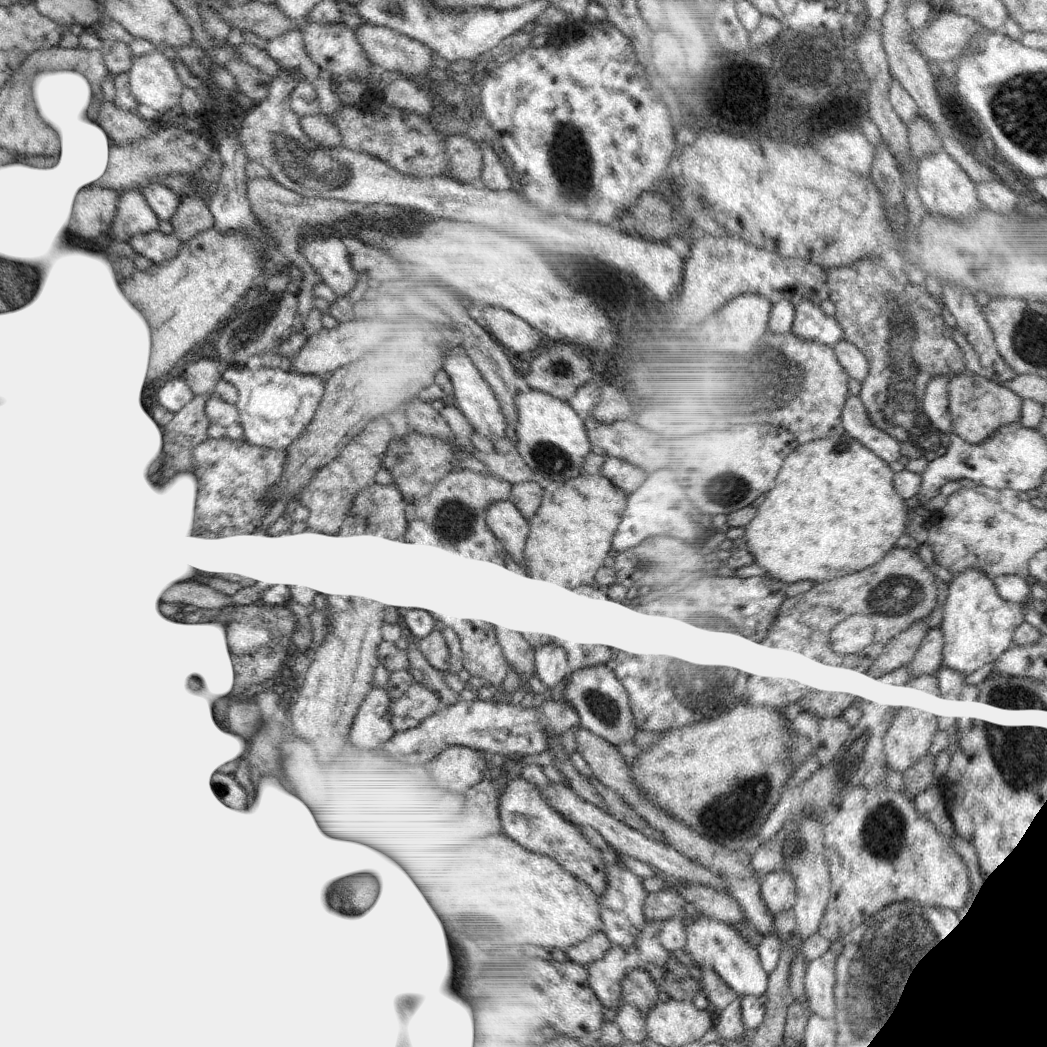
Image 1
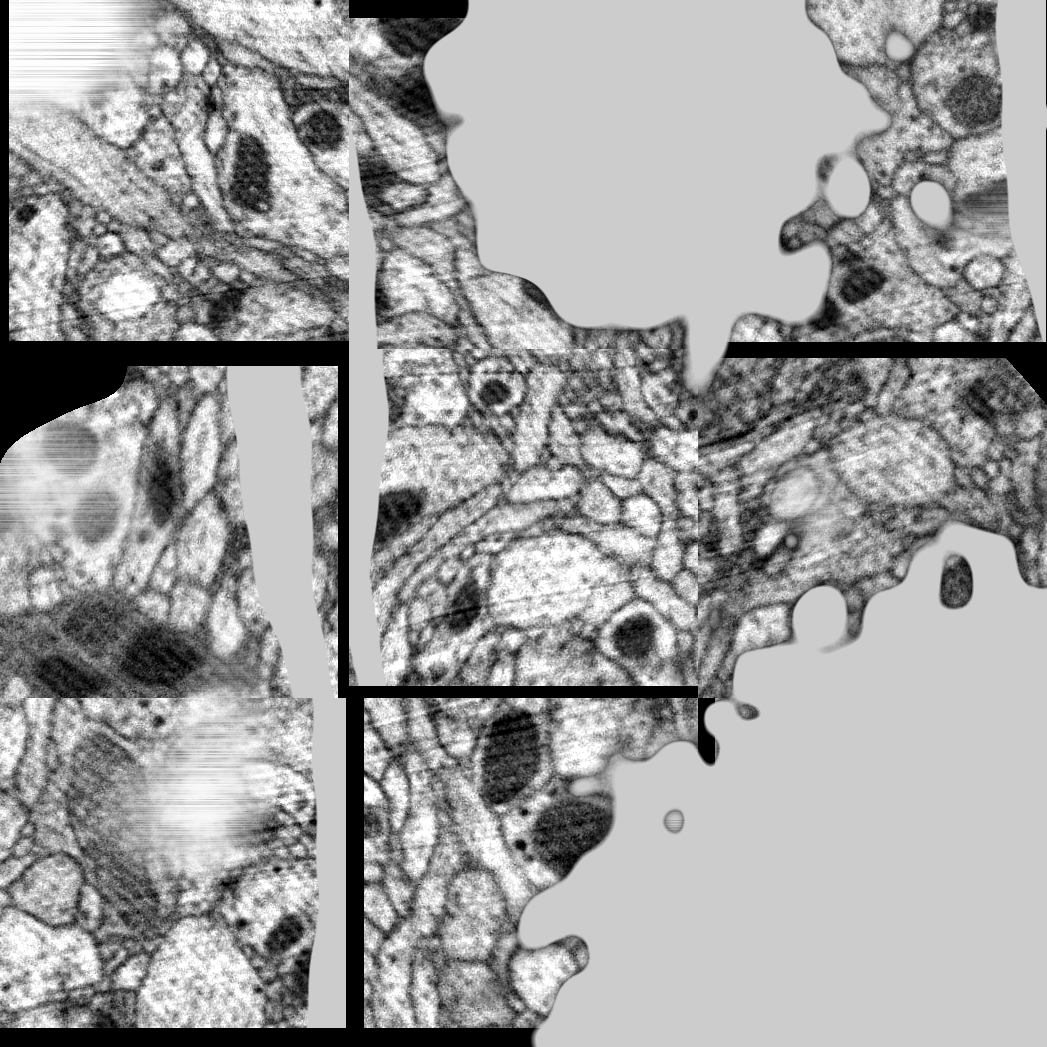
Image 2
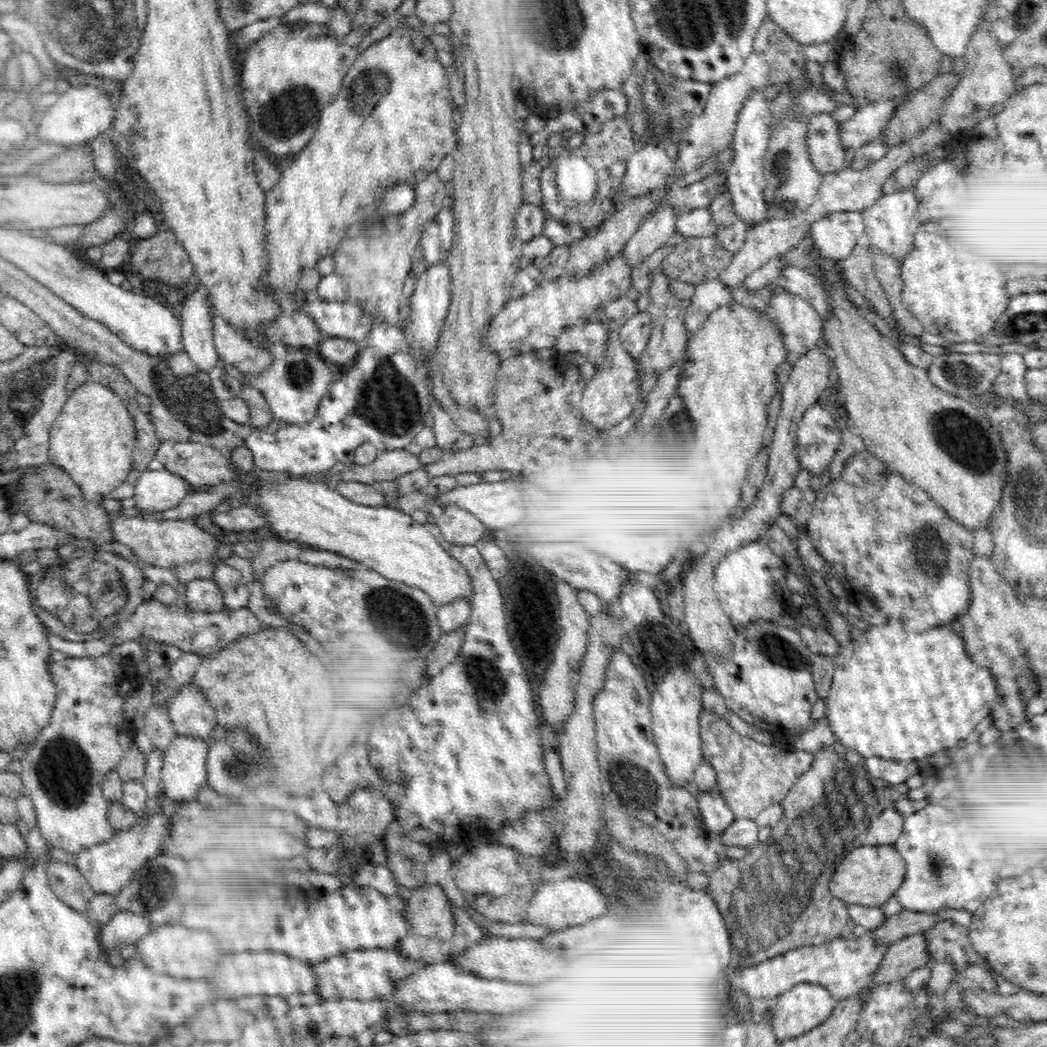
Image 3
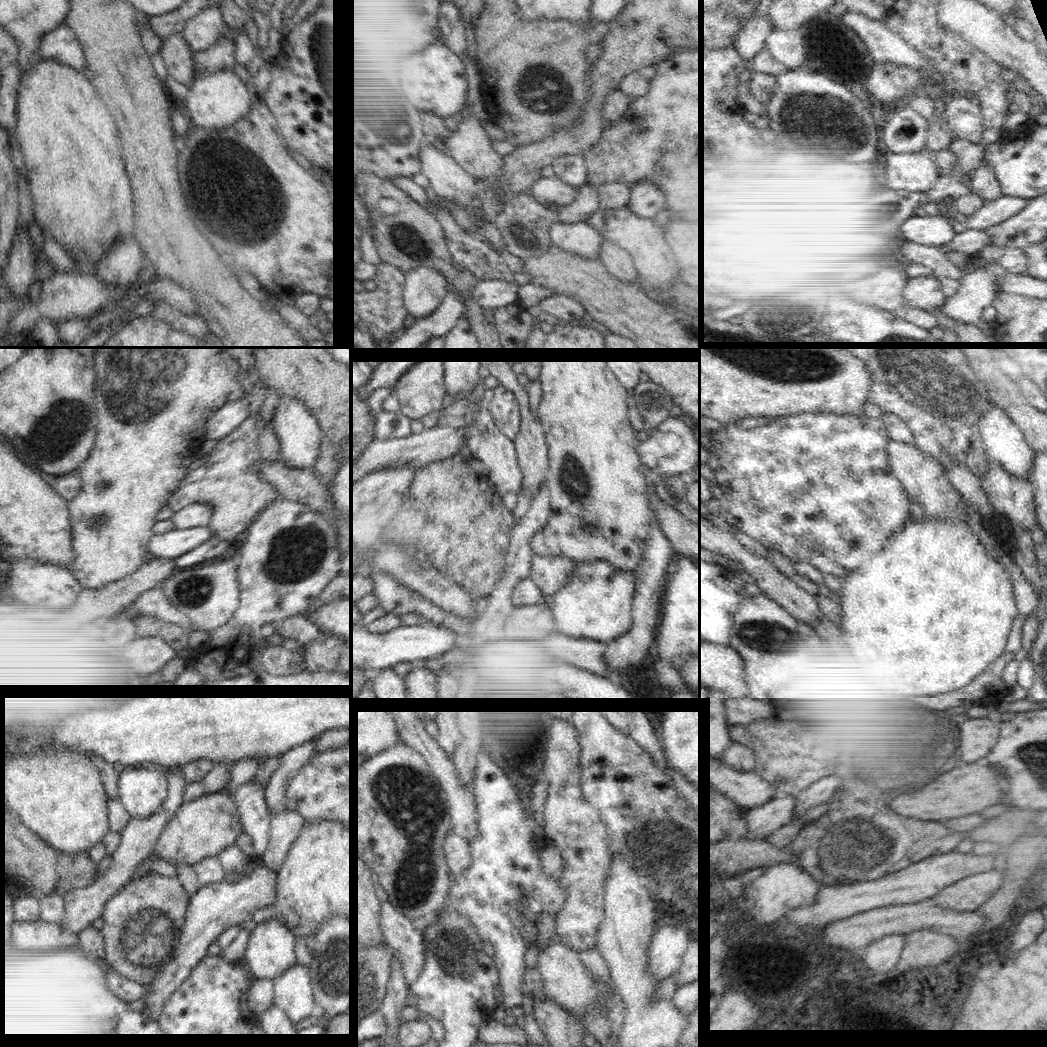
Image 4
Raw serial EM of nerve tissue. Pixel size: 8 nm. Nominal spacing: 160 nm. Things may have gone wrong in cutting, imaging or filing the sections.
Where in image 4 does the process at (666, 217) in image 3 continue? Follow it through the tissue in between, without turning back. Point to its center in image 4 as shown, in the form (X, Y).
(461, 370)

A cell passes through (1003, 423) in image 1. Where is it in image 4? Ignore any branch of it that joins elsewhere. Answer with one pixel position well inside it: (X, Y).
(967, 790)

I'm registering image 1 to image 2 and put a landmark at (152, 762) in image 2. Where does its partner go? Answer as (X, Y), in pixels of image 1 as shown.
(835, 275)

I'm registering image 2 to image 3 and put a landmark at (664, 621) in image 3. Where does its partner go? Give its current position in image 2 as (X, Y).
(402, 205)

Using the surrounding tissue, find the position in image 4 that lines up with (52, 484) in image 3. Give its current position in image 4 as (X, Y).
(46, 846)

